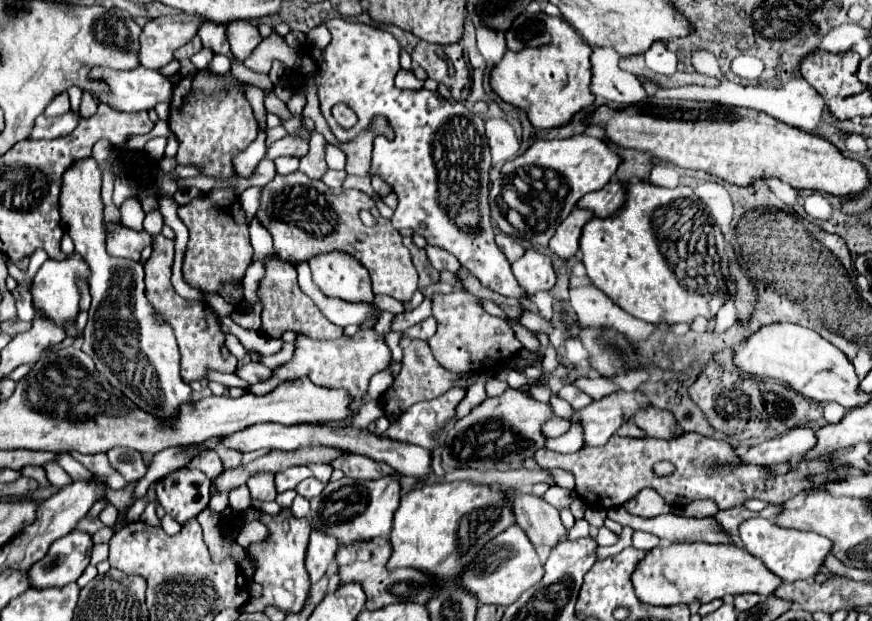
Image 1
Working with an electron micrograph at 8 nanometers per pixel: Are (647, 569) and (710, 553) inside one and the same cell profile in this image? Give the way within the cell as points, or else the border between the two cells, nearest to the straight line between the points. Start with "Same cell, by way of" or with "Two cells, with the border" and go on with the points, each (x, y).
Same cell, by way of (679, 558)

